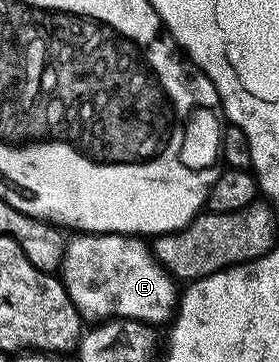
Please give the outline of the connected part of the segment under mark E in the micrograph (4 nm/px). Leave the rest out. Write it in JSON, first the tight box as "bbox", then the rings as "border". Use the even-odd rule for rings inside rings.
{"bbox":[60,233,180,325],"border":[[[78,233],[66,244],[60,278],[86,321],[111,317],[138,319],[147,325],[165,324],[175,314],[180,298],[175,280],[159,266],[149,246],[133,235]]]}

